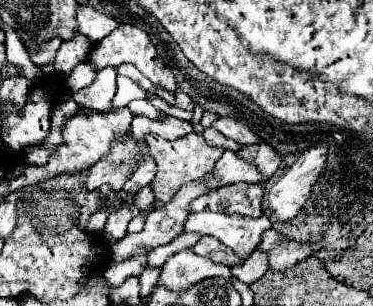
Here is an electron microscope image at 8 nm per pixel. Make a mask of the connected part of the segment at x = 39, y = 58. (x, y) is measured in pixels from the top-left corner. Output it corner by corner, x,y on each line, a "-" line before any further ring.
55,37
51,41
43,43
43,45
39,47
38,52
30,52
31,60
33,61
33,63
35,63
37,67
41,67
41,65
45,65
47,63
53,63
56,57
56,53
61,44
62,41
59,37

